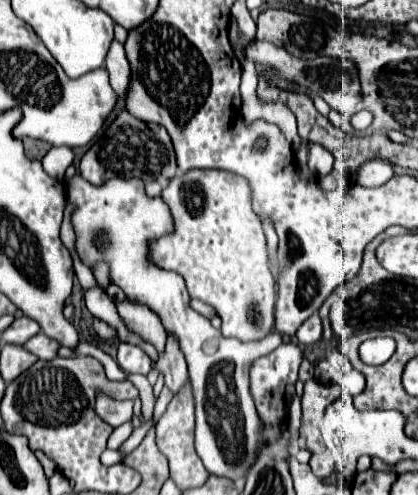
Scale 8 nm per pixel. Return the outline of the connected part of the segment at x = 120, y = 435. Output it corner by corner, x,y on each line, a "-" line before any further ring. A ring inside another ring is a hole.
129,420
129,422
125,422
123,426
115,428
115,432
109,436
107,446
109,446
109,448
113,448
113,450
119,450
119,446
121,446
129,436
131,436
131,432
133,432
133,422

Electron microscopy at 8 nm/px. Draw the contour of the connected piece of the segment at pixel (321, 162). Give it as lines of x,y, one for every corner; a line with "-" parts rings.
309,142
309,170
317,176
325,176
333,170
333,154
319,144

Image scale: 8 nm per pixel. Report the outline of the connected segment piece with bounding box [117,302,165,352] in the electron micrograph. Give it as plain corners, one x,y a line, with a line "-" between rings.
127,302
127,304
119,304
117,310
129,330
139,334
145,342
153,344
159,352
163,352
165,328
163,324
159,324
159,318
147,306
139,302

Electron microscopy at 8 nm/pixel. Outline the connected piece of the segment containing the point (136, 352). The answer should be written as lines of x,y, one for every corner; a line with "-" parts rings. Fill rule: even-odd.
119,342
119,354
117,362
127,374
149,374
149,356
145,350
133,344
123,344

